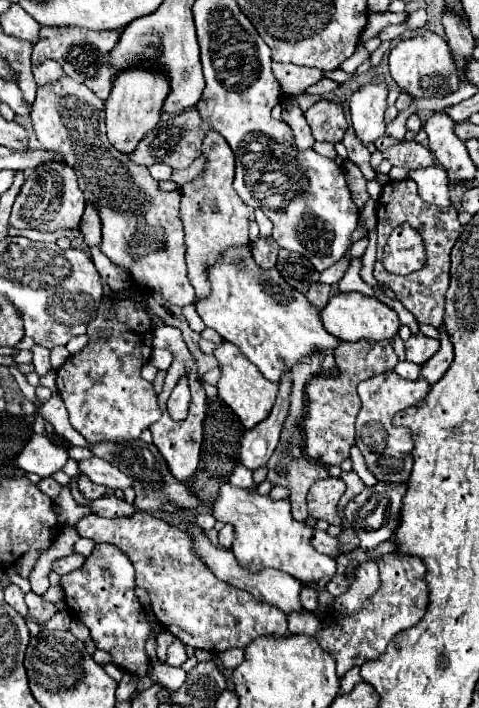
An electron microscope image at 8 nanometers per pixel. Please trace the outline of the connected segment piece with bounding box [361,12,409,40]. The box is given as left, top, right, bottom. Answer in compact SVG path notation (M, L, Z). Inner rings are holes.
M389 12L389 14L381 14L381 16L371 14L371 16L369 16L369 24L367 24L367 28L363 30L361 40L367 40L367 38L377 36L377 34L379 34L385 26L389 26L389 24L403 24L403 22L407 22L407 18L409 18L407 12L401 12L401 14Z

